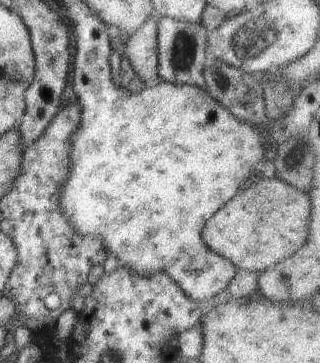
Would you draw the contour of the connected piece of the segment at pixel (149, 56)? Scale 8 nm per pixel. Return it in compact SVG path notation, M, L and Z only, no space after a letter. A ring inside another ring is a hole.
M149 17L139 30L125 37L127 56L133 70L147 86L158 80L157 17Z

